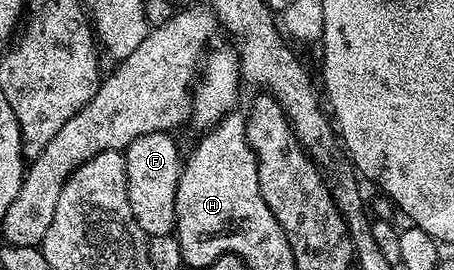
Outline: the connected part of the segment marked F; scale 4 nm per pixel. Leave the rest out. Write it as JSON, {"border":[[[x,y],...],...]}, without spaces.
{"border":[[[167,132],[142,134],[142,138],[134,138],[134,142],[123,149],[130,208],[134,210],[138,226],[142,226],[149,237],[167,236],[176,226],[176,191],[180,181],[182,154],[180,156],[180,148],[174,137]]]}

